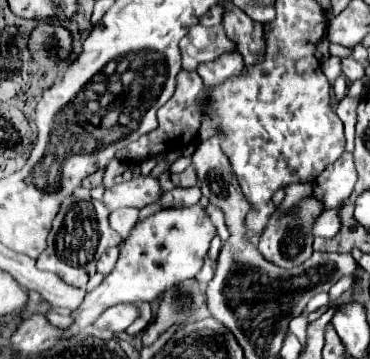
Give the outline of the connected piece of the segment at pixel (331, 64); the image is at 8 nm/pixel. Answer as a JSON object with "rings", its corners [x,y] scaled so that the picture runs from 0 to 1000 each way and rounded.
{"rings":[[[892,159],[886,170],[876,170],[870,175],[870,198],[892,220],[892,231],[897,231],[924,203],[924,192],[919,192],[919,159]]]}

